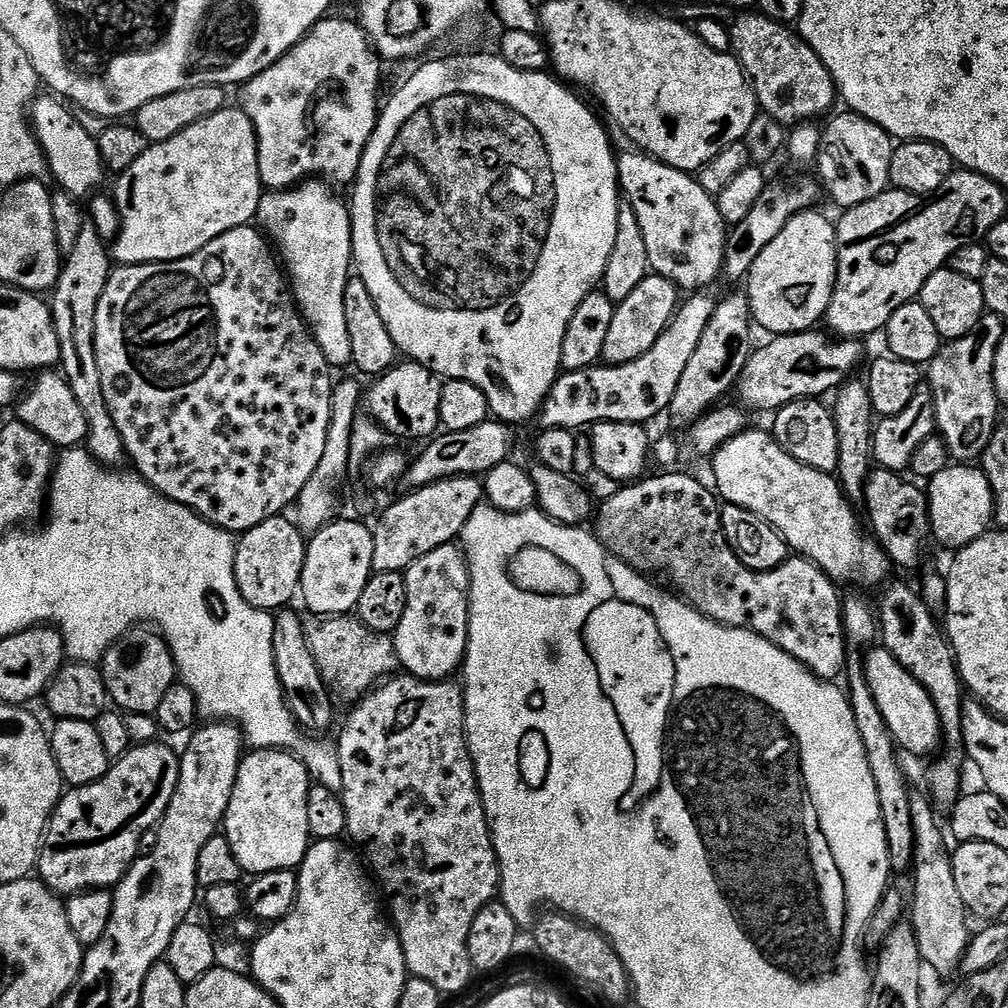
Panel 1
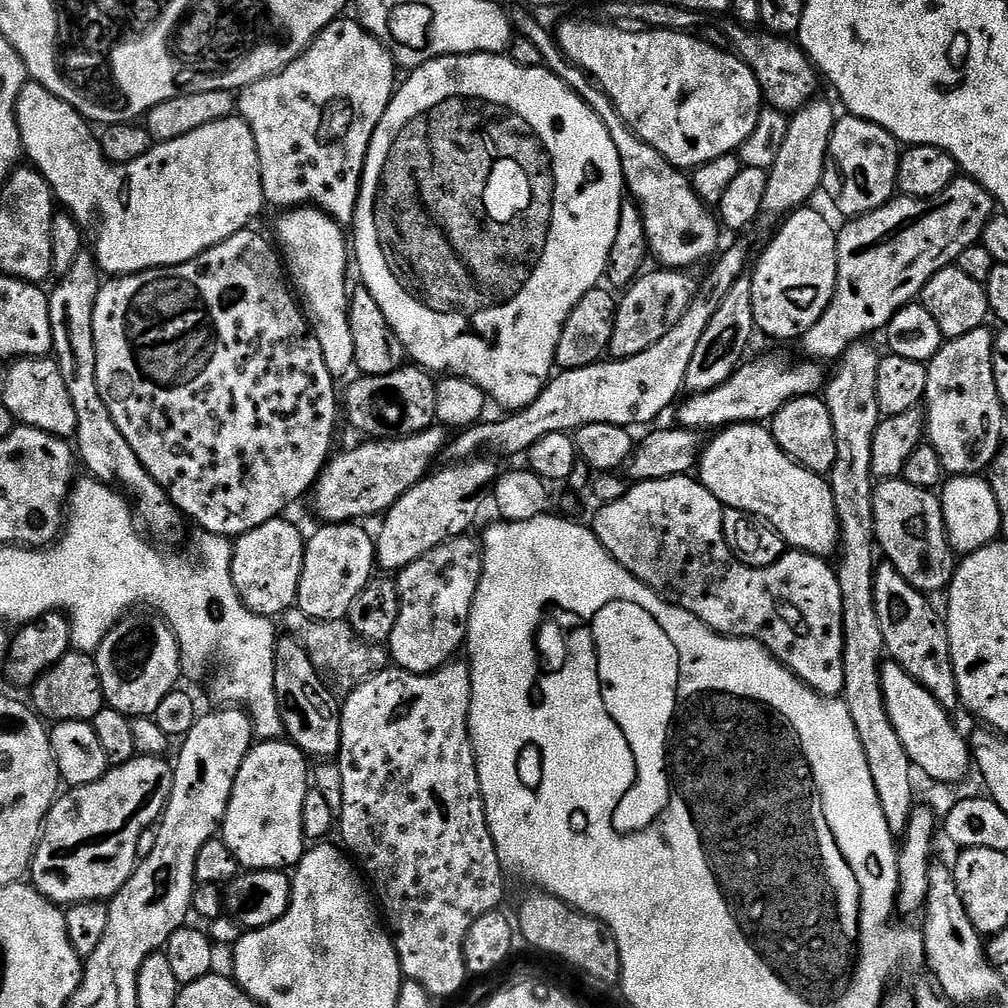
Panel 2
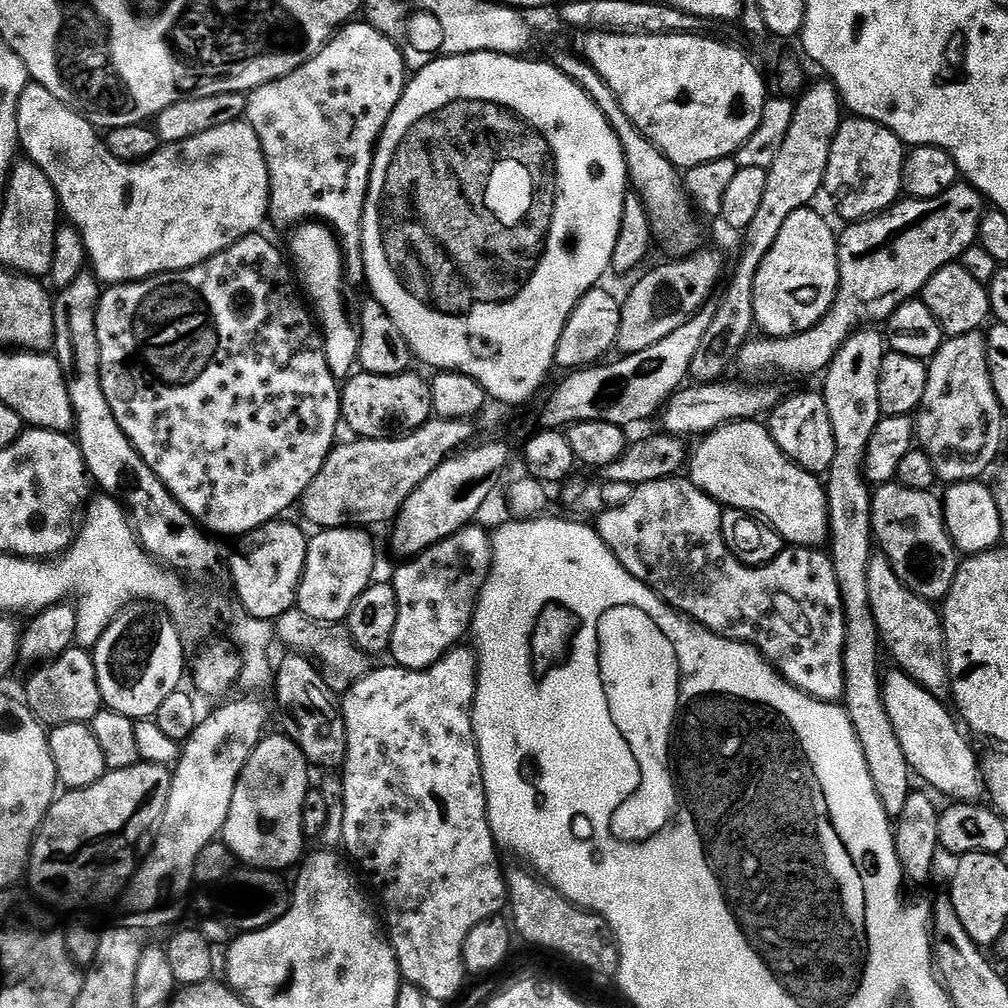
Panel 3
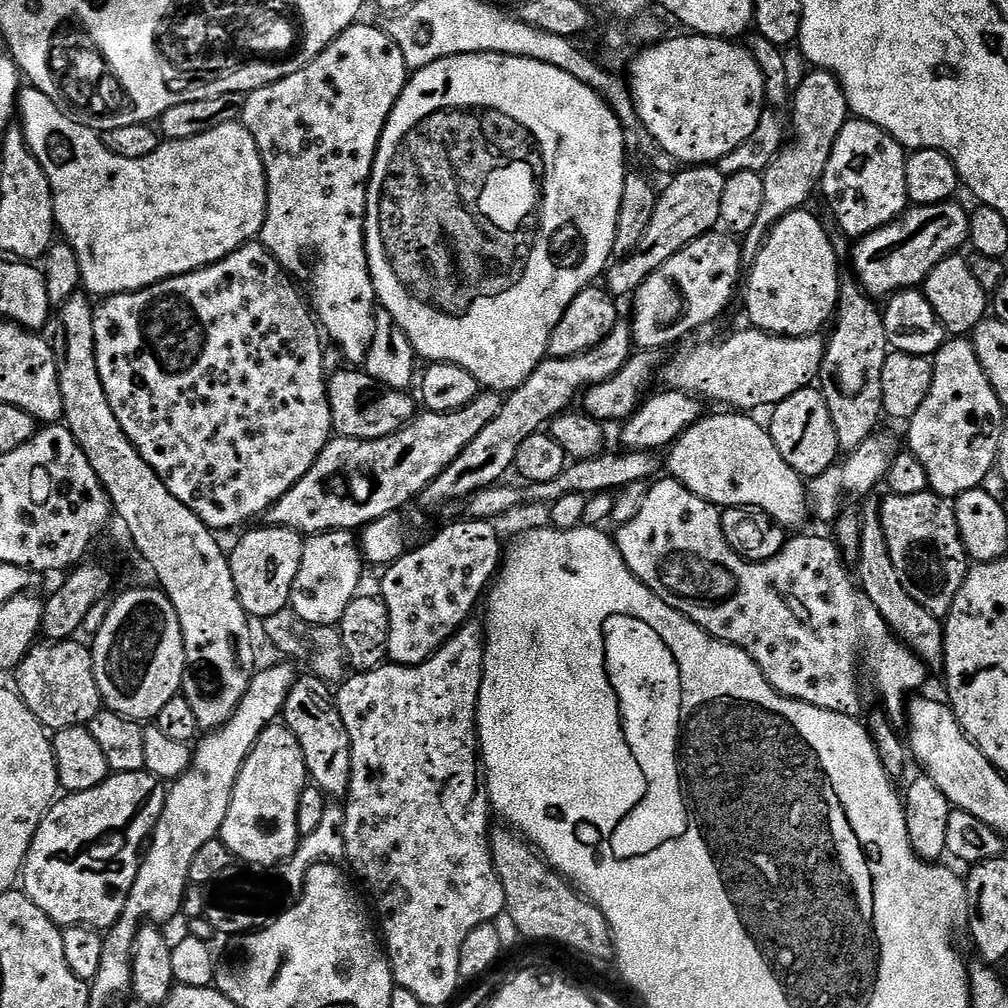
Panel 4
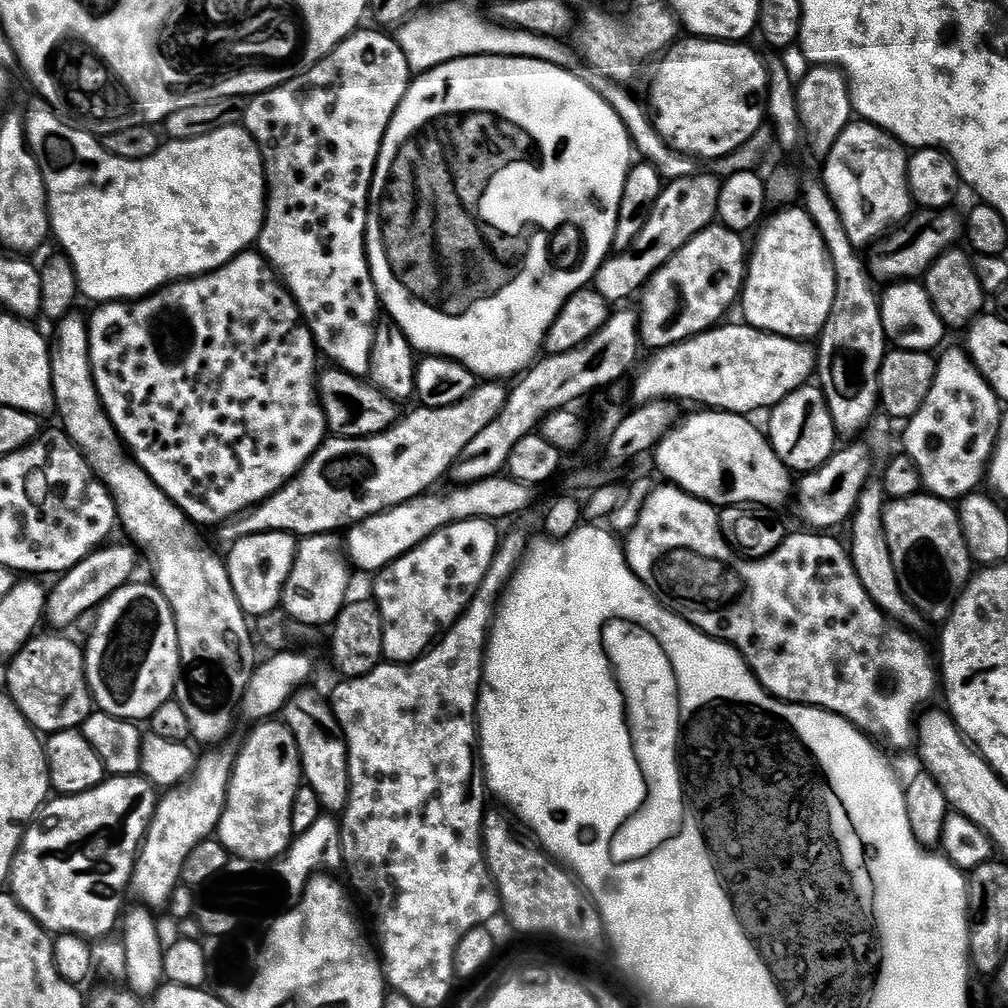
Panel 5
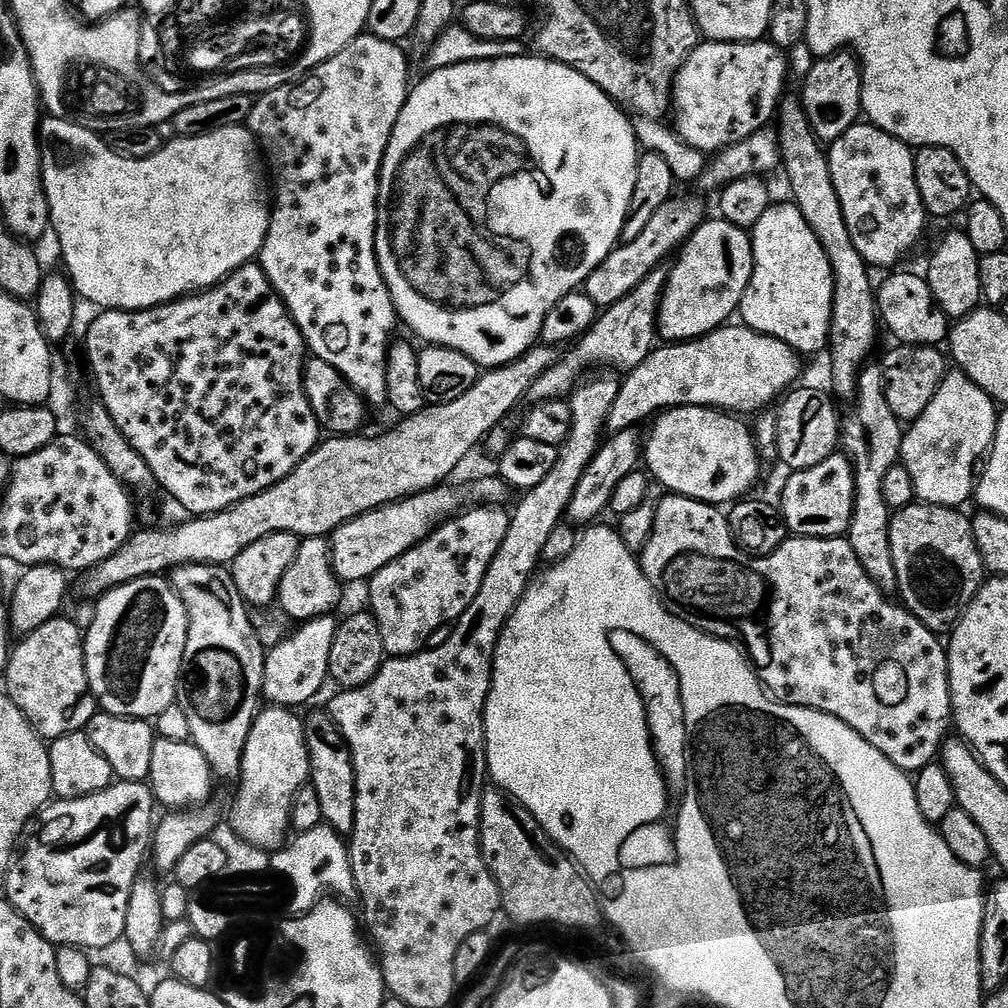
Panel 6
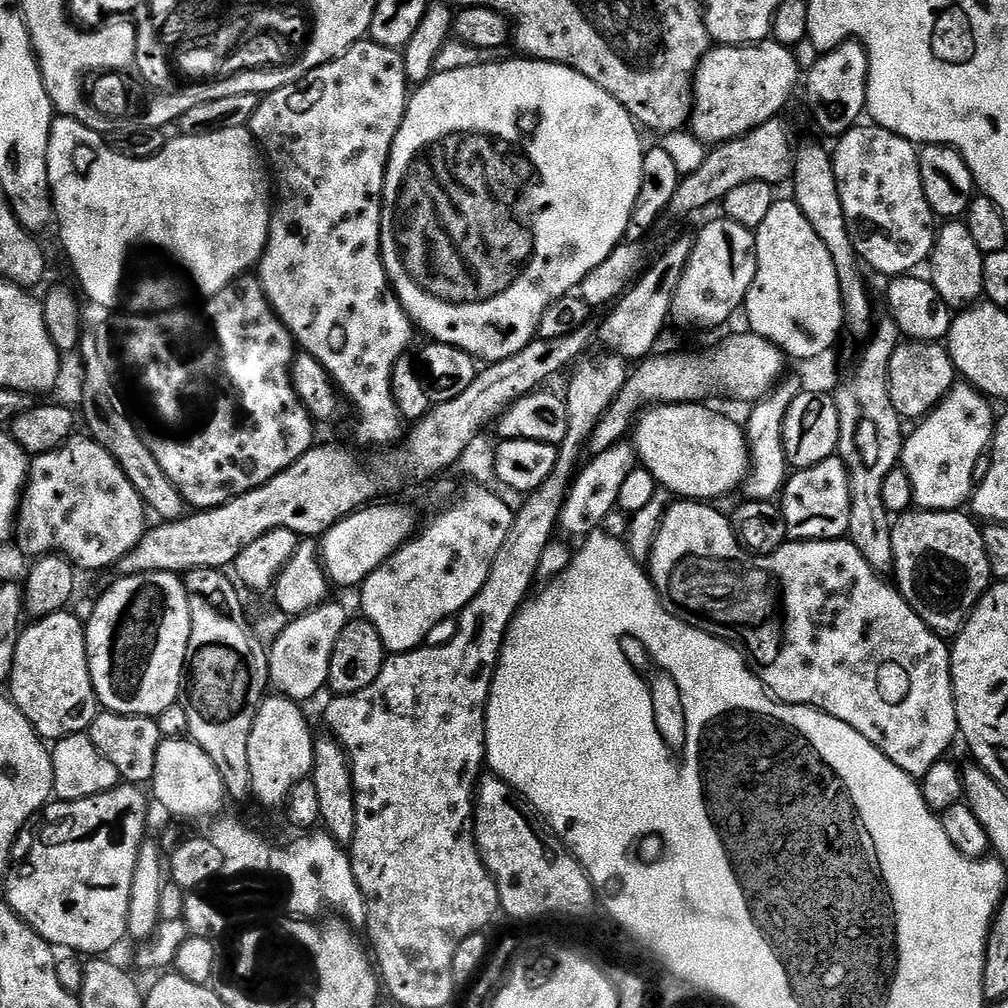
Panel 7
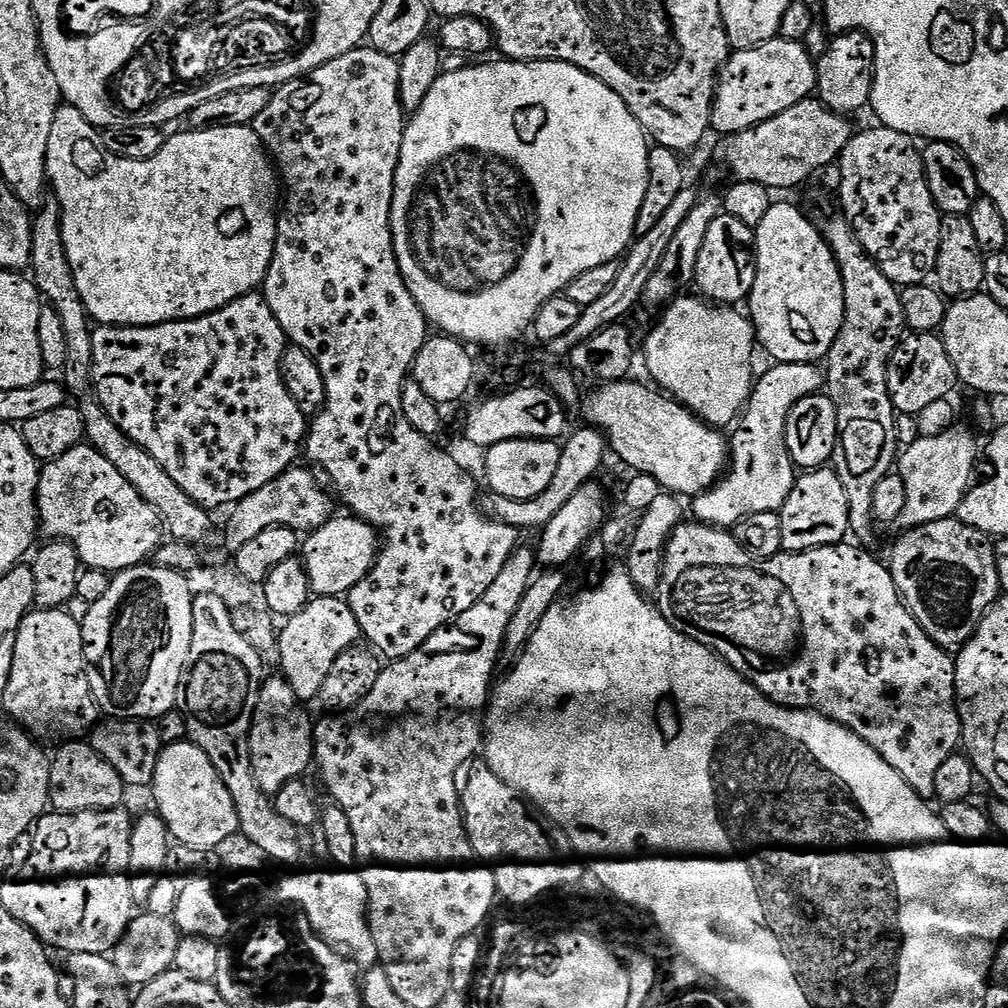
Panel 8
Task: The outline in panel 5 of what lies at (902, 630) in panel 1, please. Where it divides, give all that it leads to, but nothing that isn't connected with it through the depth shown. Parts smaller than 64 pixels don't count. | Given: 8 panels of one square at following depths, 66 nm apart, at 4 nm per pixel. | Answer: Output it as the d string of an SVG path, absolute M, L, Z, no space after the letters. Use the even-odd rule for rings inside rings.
M870 482L862 490L856 503L850 521L852 528L852 544L850 551L854 570L858 574L858 582L866 586L866 594L870 594L872 601L880 608L885 616L904 626L921 623L922 617L915 606L902 594L902 586L898 582L898 570L894 570L894 558L890 558L890 542L886 542L886 526L884 525L884 509L886 497L884 486L880 482Z

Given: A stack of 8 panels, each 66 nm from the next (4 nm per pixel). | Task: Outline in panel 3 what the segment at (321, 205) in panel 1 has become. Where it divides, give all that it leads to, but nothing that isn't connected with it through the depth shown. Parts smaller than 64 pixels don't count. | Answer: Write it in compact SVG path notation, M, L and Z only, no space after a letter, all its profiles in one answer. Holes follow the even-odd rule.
M306 222L297 227L292 234L290 264L299 283L303 287L304 284L308 287L309 297L307 296L307 299L310 304L310 299L312 299L313 305L311 304L311 307L314 309L315 319L322 325L324 353L326 354L326 362L330 366L330 374L334 374L337 382L347 381L353 375L358 364L360 337L353 321L351 324L344 314L344 298L340 294L340 282L342 280L341 243L329 227L318 222Z

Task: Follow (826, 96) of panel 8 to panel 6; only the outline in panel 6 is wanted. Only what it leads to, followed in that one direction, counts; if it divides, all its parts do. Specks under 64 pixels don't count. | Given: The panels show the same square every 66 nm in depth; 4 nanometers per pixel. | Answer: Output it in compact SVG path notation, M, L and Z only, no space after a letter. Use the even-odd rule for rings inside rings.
M841 50L815 61L816 65L804 80L802 99L804 109L810 118L810 126L816 139L821 142L836 140L850 130L862 116L860 95L862 94L862 65L851 51Z

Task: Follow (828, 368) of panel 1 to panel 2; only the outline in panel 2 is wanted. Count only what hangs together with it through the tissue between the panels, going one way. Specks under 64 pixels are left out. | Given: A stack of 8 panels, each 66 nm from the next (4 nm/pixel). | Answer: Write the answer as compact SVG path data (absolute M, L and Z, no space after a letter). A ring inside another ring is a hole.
M764 356L761 360L750 360L741 363L736 373L726 382L722 382L722 386L709 392L689 395L689 400L681 399L678 404L680 409L676 412L677 418L680 419L677 420L679 427L723 430L733 424L768 422L788 401L797 400L799 396L819 393L825 387L826 376L820 373L819 363L804 362L808 364L792 368L791 362L784 356Z

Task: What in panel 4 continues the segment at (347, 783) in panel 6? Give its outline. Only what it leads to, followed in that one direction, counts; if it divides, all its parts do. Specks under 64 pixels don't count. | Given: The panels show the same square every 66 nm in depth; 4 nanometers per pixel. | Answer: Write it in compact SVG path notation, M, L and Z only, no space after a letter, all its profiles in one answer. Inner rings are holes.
M301 675L293 684L290 694L286 698L282 720L286 727L292 731L294 738L298 738L298 746L302 746L302 754L308 767L311 783L324 791L324 795L329 798L347 797L352 777L352 743L350 734L342 722L342 714L336 708L335 699L330 695L329 685L314 675Z

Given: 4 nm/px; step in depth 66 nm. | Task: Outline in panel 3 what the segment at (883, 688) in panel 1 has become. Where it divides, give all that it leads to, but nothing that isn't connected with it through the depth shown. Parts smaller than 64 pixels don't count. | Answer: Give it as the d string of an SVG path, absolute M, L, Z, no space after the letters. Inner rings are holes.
M899 670L893 672L883 681L886 714L890 714L894 730L898 730L898 742L902 742L906 762L911 766L913 773L919 779L921 776L929 784L927 785L929 789L937 788L942 795L952 796L948 798L953 801L979 801L980 791L983 793L986 788L982 779L982 764L979 759L976 761L975 750L960 733L961 725L957 717L944 709L945 701L941 697L927 692L905 672Z

